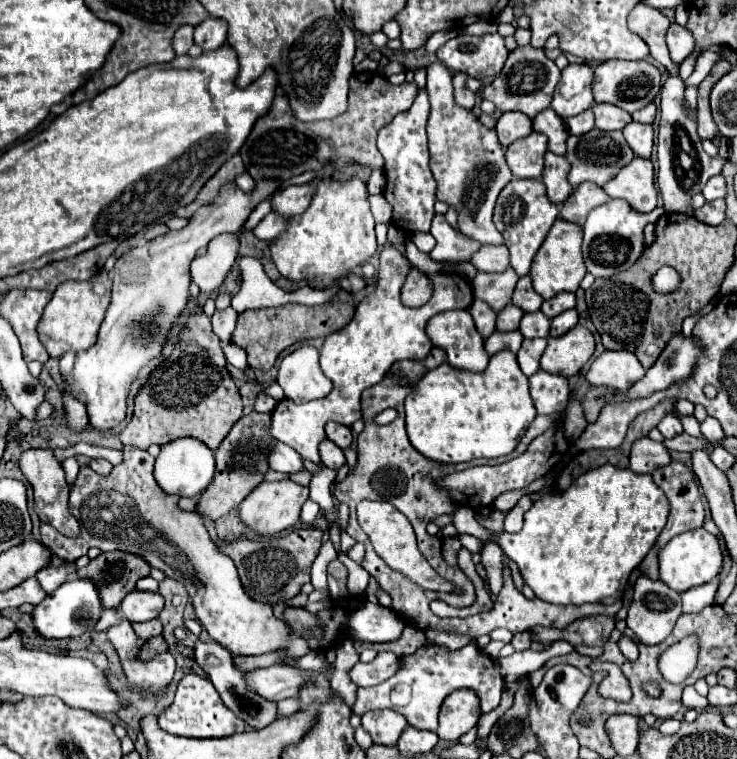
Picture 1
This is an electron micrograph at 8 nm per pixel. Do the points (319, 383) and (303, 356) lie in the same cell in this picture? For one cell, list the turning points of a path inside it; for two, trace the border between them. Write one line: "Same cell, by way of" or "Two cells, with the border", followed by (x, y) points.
Same cell, by way of (314, 370)

